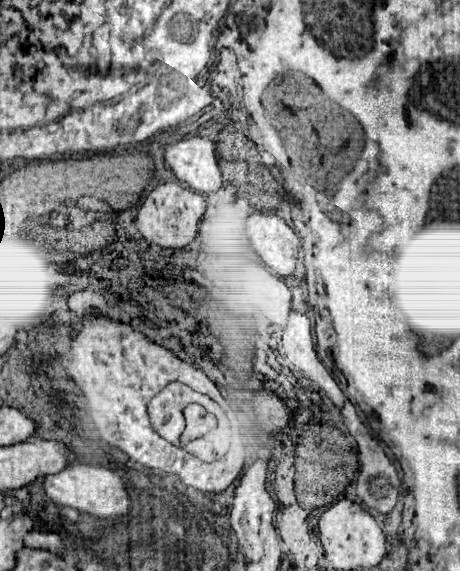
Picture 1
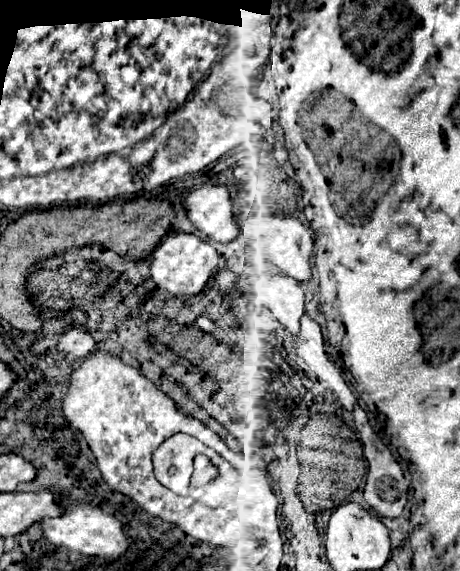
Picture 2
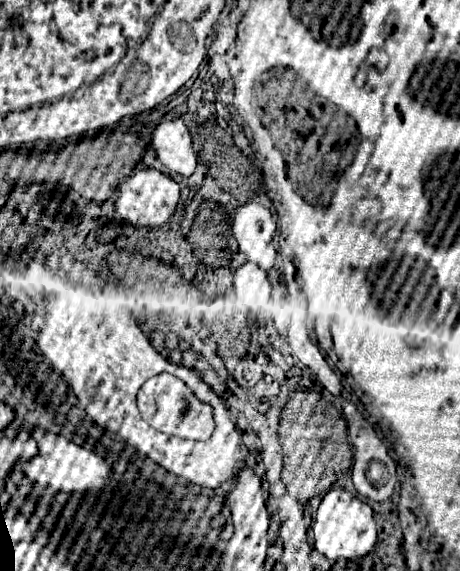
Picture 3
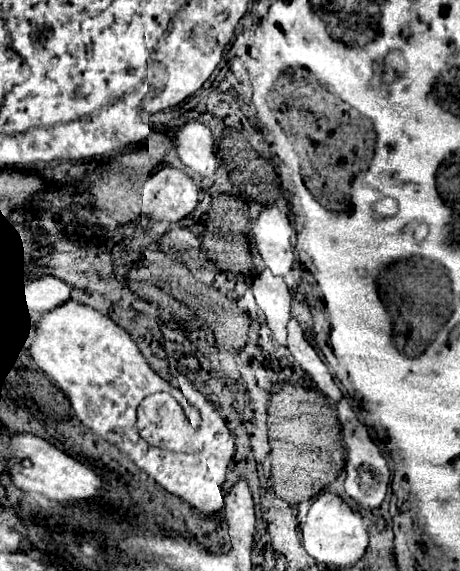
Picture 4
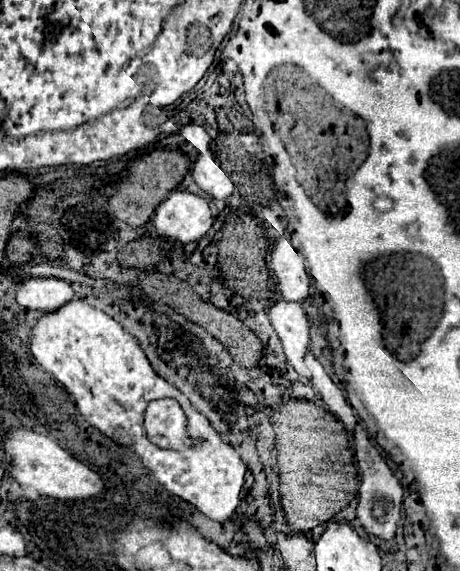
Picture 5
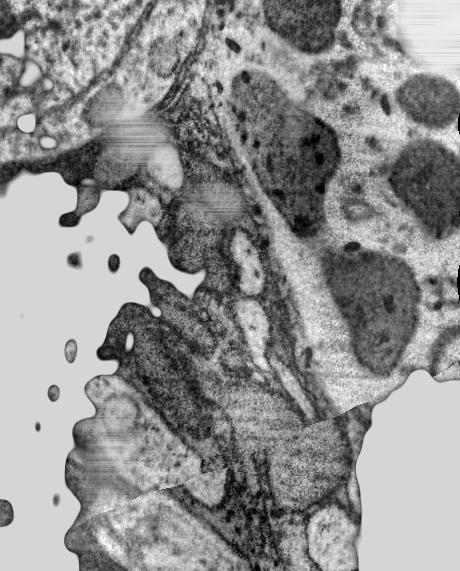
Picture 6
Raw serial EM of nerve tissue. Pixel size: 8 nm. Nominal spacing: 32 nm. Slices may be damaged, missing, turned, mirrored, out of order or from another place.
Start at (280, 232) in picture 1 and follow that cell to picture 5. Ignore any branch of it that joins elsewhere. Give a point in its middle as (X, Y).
(287, 262)

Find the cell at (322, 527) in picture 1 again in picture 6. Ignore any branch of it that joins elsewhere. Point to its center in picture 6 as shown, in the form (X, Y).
(340, 545)

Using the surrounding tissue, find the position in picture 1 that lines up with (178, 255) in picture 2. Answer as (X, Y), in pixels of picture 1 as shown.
(168, 208)

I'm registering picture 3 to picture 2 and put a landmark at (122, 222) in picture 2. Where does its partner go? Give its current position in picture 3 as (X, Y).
(81, 159)

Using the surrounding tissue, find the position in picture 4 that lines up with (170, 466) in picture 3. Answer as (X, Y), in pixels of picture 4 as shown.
(167, 482)

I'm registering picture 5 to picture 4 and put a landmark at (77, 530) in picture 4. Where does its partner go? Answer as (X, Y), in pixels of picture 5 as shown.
(85, 532)

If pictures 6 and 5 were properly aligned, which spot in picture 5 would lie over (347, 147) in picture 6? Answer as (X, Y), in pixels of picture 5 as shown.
(379, 138)

